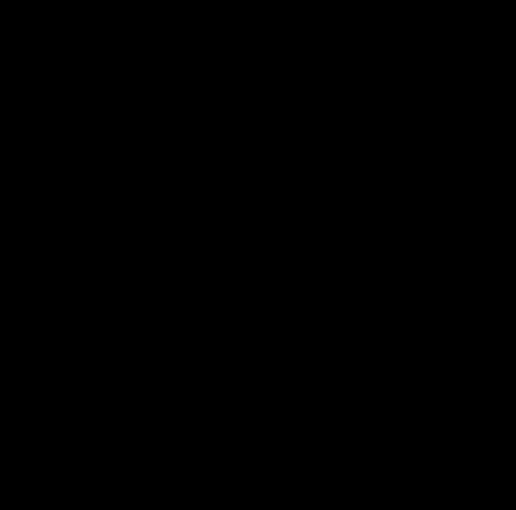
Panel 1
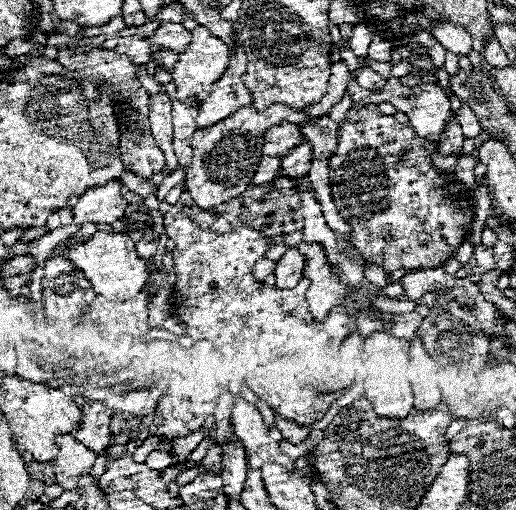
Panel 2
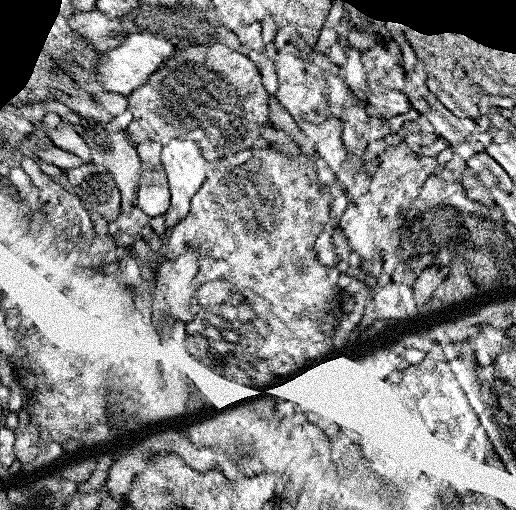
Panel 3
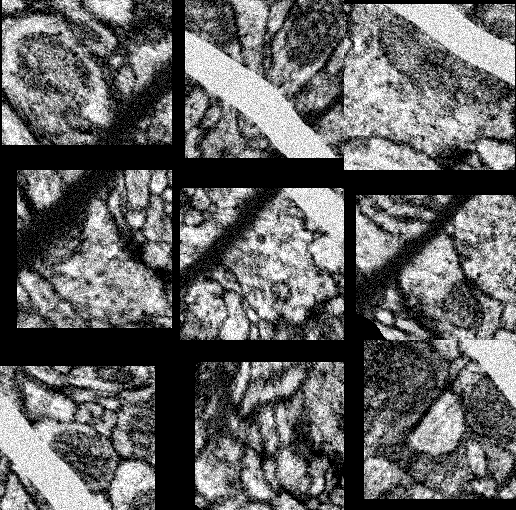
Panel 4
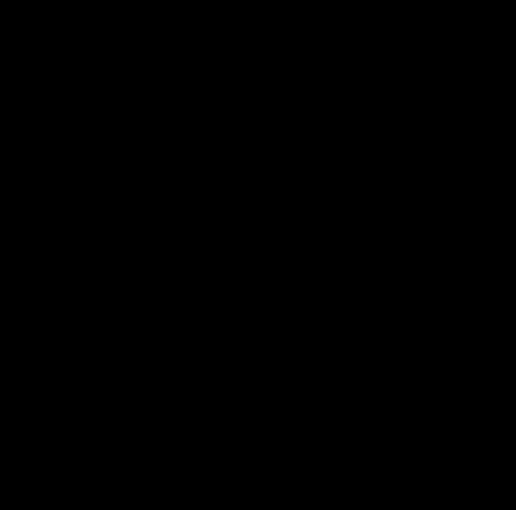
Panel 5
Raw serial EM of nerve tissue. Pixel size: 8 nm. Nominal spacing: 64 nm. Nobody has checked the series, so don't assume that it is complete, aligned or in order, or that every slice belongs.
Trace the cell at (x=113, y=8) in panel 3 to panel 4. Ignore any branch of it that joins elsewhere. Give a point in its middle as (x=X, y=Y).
(x=486, y=489)

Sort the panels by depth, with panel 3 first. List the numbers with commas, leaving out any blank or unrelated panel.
3, 2, 4

